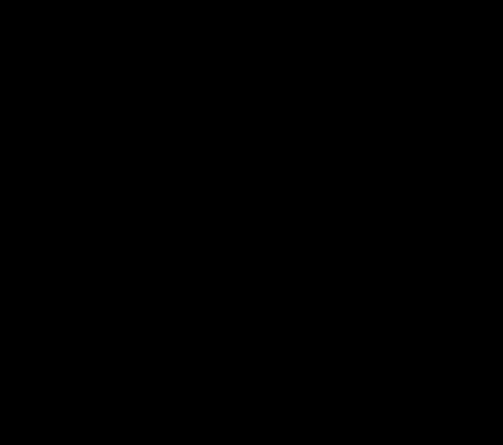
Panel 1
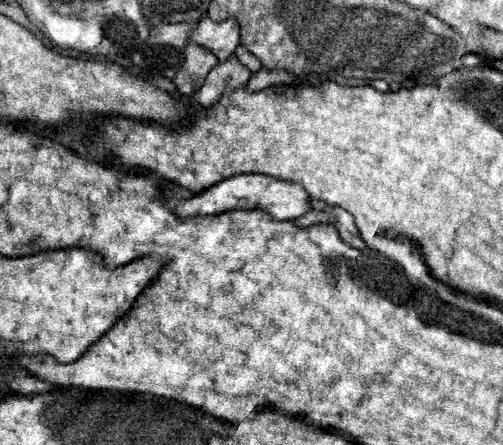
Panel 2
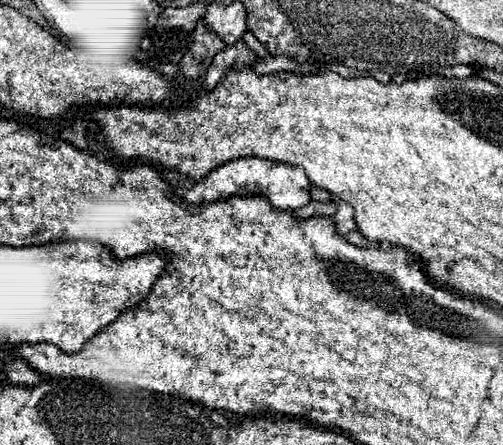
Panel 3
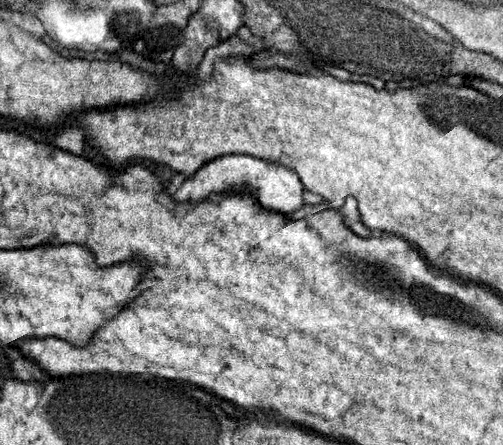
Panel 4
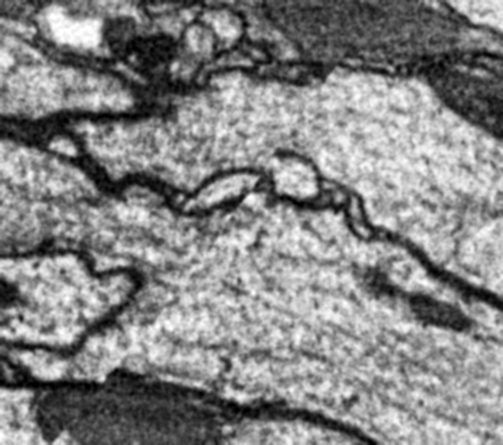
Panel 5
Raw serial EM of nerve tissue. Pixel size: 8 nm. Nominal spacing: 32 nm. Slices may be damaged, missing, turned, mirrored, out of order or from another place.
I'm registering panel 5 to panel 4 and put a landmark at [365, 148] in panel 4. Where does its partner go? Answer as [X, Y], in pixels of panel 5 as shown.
[386, 136]

